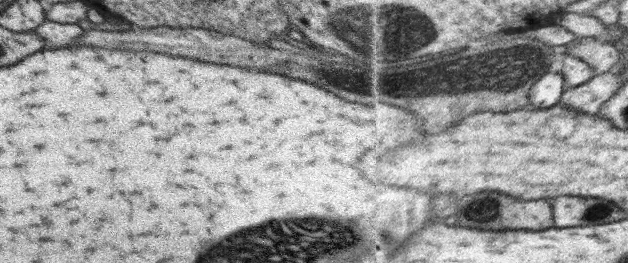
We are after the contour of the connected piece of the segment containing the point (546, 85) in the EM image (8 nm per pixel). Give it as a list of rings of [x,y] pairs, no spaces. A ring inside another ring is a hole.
[[[546,72],[530,90],[530,107],[547,109],[561,104],[565,85],[563,74]]]

